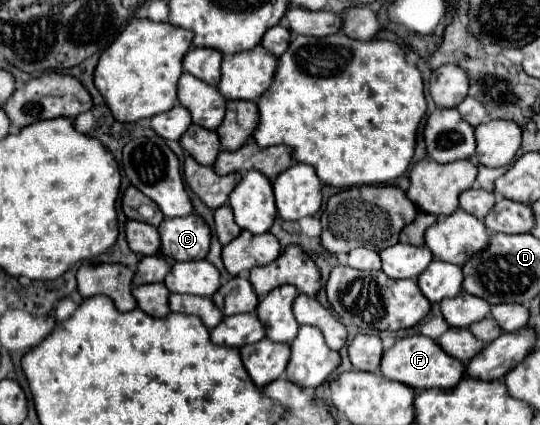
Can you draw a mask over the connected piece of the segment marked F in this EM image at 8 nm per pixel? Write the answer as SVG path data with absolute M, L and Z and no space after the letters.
M411 335L411 337L399 339L391 349L383 351L381 365L379 365L379 371L385 379L399 381L411 389L431 389L431 387L453 389L457 381L463 379L463 369L465 365L445 355L445 351L441 351L441 347L433 343L433 339L423 337L423 335Z

